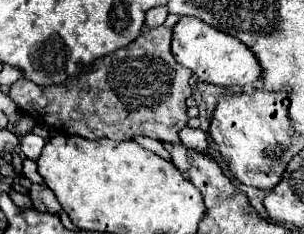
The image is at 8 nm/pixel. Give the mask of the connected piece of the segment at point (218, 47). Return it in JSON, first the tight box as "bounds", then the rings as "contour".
{"bounds":[172,17,262,89],"contour":[[[180,17],[180,21],[172,29],[172,53],[176,61],[190,71],[196,73],[200,81],[220,85],[220,87],[232,87],[238,85],[242,89],[252,89],[252,83],[260,79],[262,67],[258,65],[258,59],[242,45],[238,39],[202,23],[196,17]]]}

